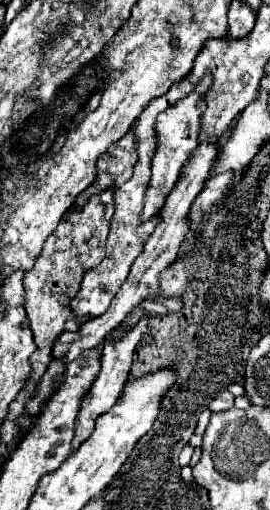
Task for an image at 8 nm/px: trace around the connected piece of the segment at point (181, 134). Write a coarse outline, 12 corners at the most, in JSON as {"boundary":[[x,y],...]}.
{"boundary":[[203,78],[157,118],[159,148],[141,218],[151,218],[197,146]]}

